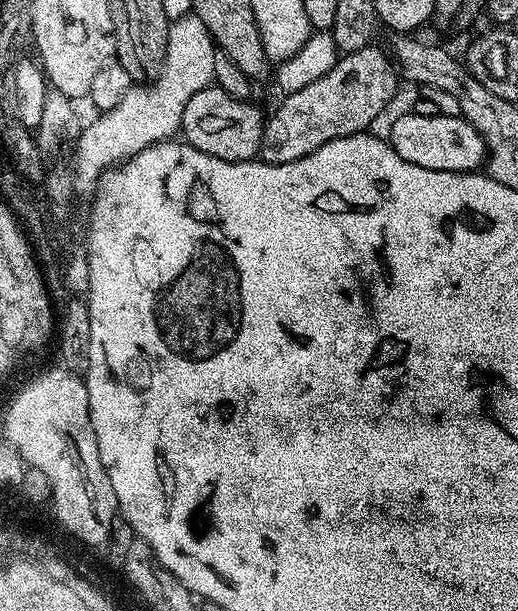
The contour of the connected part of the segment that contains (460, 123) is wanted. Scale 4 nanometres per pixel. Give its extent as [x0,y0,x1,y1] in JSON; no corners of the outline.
[391,112,487,171]

